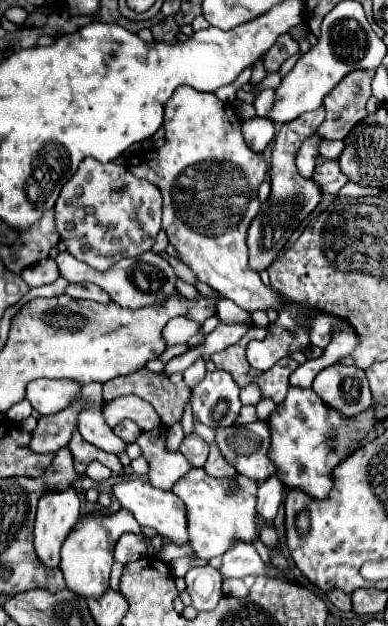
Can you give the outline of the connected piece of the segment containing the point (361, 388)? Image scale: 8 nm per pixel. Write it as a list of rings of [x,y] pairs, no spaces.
[[[336,363],[322,369],[314,377],[312,389],[326,405],[342,411],[346,417],[358,415],[372,405],[366,373],[354,365]]]

